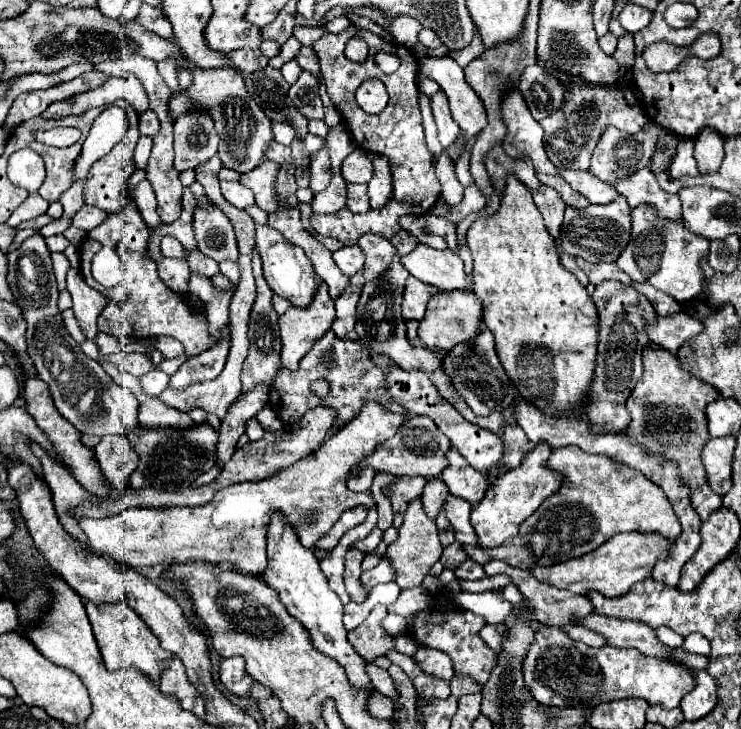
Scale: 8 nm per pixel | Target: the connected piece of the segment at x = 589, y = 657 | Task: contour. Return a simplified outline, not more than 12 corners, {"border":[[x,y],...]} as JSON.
{"border":[[540,629],[524,681],[536,701],[642,697],[676,709],[696,687],[664,657],[594,649]]}

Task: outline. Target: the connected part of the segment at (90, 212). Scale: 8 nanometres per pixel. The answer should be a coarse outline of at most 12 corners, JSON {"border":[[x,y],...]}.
{"border":[[84,205],[74,213],[72,225],[84,231],[100,225],[106,211]]}

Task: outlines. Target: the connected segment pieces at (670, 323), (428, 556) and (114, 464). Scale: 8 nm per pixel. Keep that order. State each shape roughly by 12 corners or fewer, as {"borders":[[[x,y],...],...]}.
{"borders":[[[678,311],[648,325],[652,343],[676,355],[704,325]],[[410,501],[386,557],[400,587],[422,585],[444,547],[436,519]],[[106,435],[94,453],[106,479],[120,491],[140,463],[120,435]]]}

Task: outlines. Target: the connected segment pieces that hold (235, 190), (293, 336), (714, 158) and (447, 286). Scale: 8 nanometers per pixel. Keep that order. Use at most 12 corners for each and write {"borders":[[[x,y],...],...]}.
{"borders":[[[220,181],[222,195],[234,207],[254,205],[252,189],[238,181]],[[324,281],[280,317],[280,369],[298,369],[334,321]],[[714,129],[696,137],[694,157],[702,175],[718,171],[724,139]],[[418,243],[400,261],[440,291],[468,287],[464,263],[450,249]]]}

